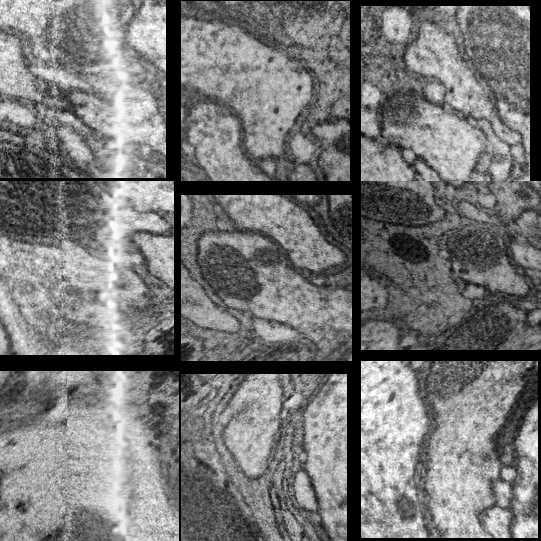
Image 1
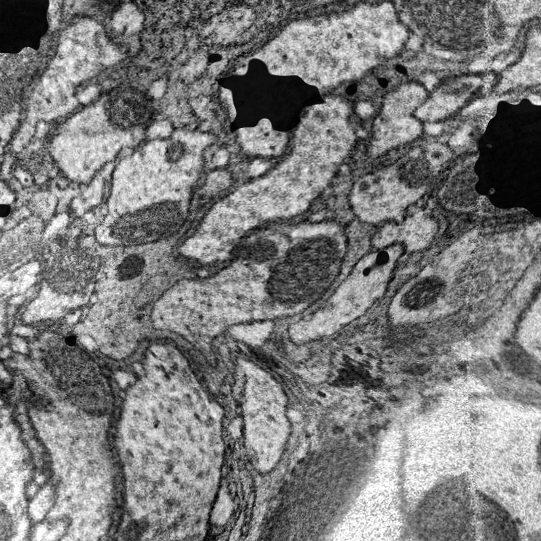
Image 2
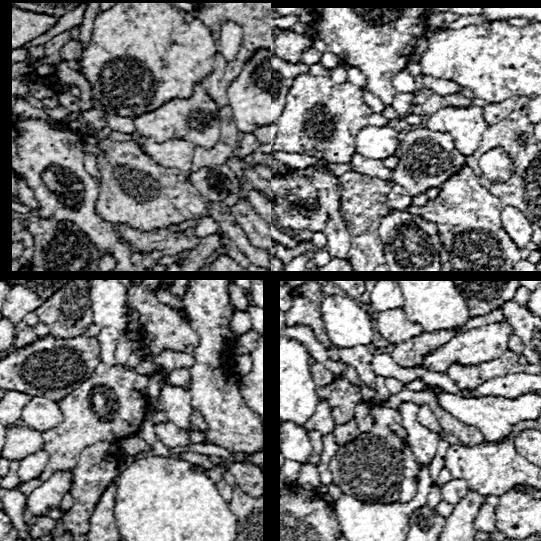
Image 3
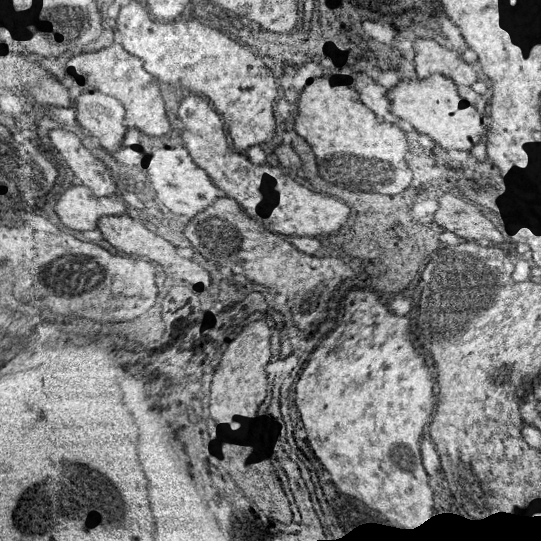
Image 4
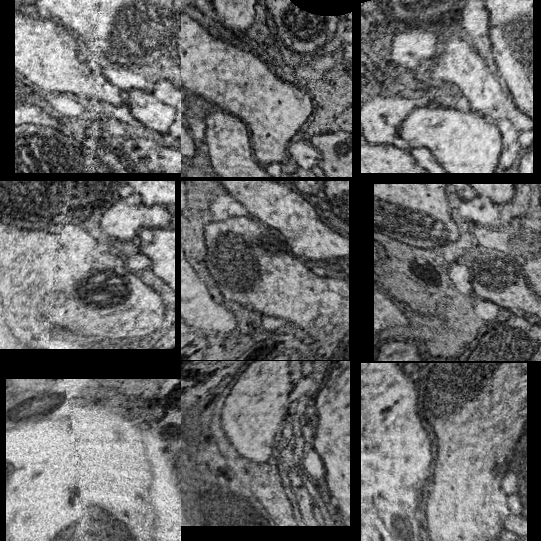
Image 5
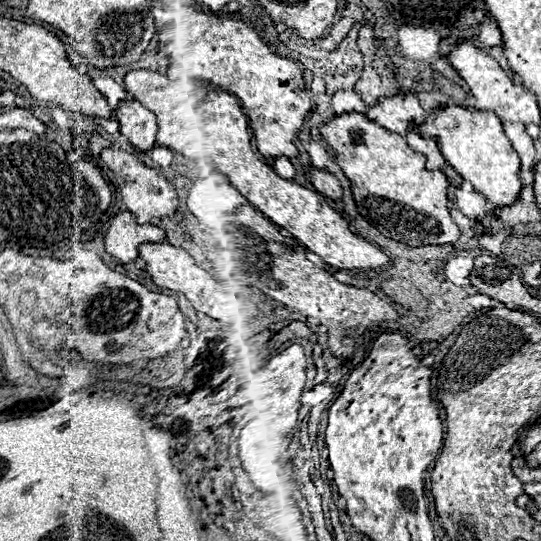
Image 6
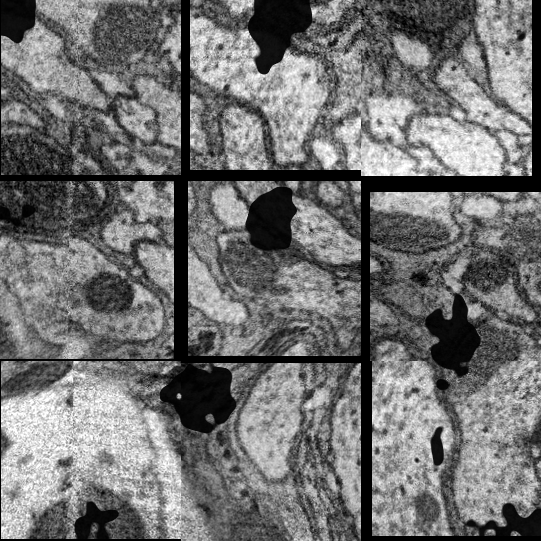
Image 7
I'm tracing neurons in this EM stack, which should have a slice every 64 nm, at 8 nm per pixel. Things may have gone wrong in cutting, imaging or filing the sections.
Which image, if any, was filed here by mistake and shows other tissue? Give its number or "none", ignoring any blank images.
3

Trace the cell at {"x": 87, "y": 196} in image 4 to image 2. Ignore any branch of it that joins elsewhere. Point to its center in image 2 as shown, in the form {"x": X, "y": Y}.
{"x": 418, "y": 232}

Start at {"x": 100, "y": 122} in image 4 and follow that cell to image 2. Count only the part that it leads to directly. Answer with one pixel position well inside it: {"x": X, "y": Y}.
{"x": 455, "y": 92}

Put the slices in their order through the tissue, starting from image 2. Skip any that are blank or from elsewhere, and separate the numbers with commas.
2, 1, 5, 7, 6, 4

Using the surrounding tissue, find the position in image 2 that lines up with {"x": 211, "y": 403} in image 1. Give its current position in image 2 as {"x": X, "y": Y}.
{"x": 309, "y": 402}

